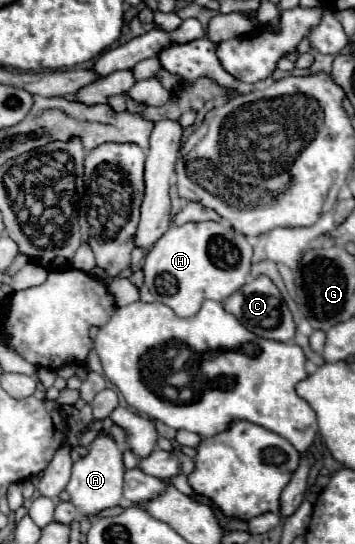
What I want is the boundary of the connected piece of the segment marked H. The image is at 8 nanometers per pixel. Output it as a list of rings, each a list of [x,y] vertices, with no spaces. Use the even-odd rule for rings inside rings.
[[[223,223],[171,225],[145,257],[145,285],[159,303],[171,307],[179,317],[193,317],[205,299],[223,301],[247,283],[251,255],[253,247],[247,237]]]

